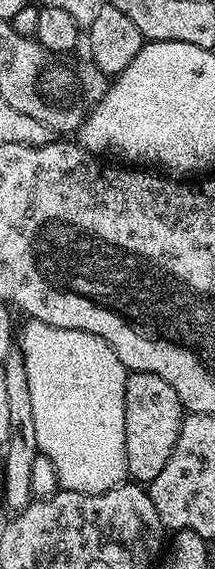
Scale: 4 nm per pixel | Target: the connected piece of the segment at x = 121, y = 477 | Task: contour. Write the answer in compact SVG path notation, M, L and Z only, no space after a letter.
M32 319L24 322L26 325L19 329L19 348L25 356L27 367L27 387L31 387L31 407L35 414L35 439L42 458L45 457L53 464L53 473L57 476L57 485L62 489L79 491L80 493L102 493L111 491L116 485L126 480L125 467L125 379L127 370L125 364L115 355L115 351L99 335L91 335L82 329L64 329L63 327L51 327L42 321Z

